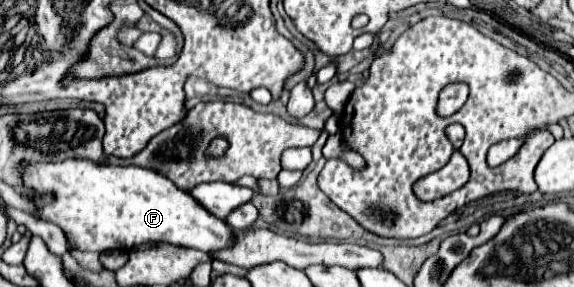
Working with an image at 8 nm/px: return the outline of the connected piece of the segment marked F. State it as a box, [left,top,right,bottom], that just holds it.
[23,159,235,253]

